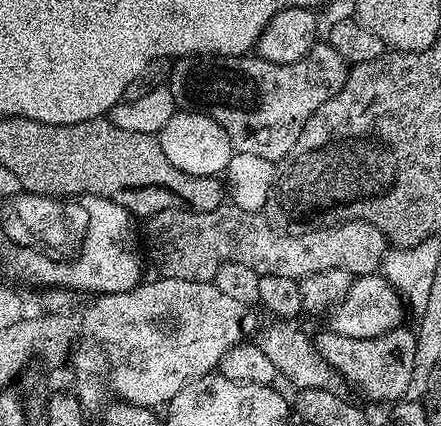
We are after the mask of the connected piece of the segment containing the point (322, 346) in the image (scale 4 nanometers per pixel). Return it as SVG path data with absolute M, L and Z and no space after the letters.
M401 325L399 327L395 327L392 331L382 333L378 337L366 337L365 339L359 339L358 337L342 337L338 333L331 331L331 329L324 329L324 332L322 332L320 336L318 334L315 336L314 342L321 358L323 358L325 362L329 363L331 367L334 368L334 370L338 374L340 374L340 378L345 384L349 383L350 386L357 387L357 389L360 390L361 393L364 394L368 399L389 399L389 401L395 401L403 396L405 389L410 385L410 377L412 376L412 370L414 369L414 353L416 352L416 331L412 329L410 329L410 331L407 331L406 328L407 326Z

